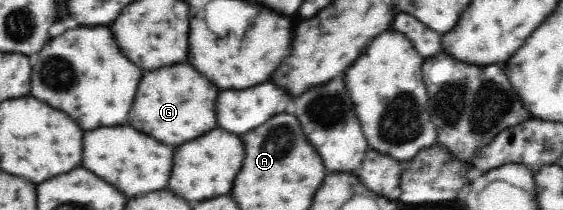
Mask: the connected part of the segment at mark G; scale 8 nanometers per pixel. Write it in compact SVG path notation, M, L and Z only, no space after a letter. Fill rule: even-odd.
M184 63L176 67L164 67L154 73L144 73L136 99L132 103L132 111L128 115L128 123L136 131L144 131L160 143L182 145L216 127L216 95L218 89L212 87L206 77L198 75L190 65Z

